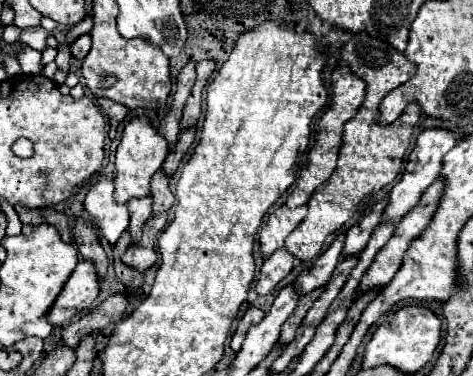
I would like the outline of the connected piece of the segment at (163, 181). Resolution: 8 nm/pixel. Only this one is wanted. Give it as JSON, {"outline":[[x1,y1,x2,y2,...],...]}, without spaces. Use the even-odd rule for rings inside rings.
{"outline":[[156,172,156,176,152,176,152,200,154,200,154,214,162,214,166,210,170,210,170,206,174,204,174,194,168,188,170,178,164,176,164,172]]}

